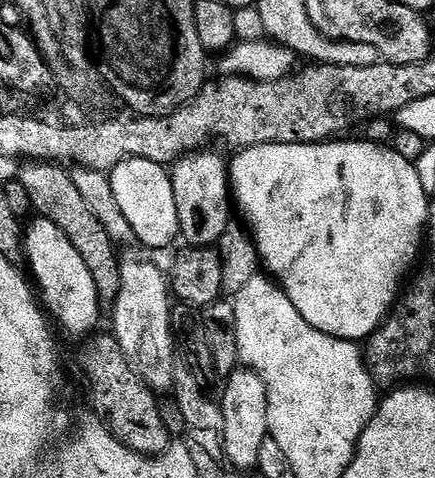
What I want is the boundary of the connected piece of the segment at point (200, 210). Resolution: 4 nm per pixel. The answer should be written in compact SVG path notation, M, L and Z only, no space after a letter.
M211 149L193 152L177 160L170 170L175 194L176 216L179 217L179 235L188 246L213 247L218 244L226 227L231 224L231 188L228 160Z

